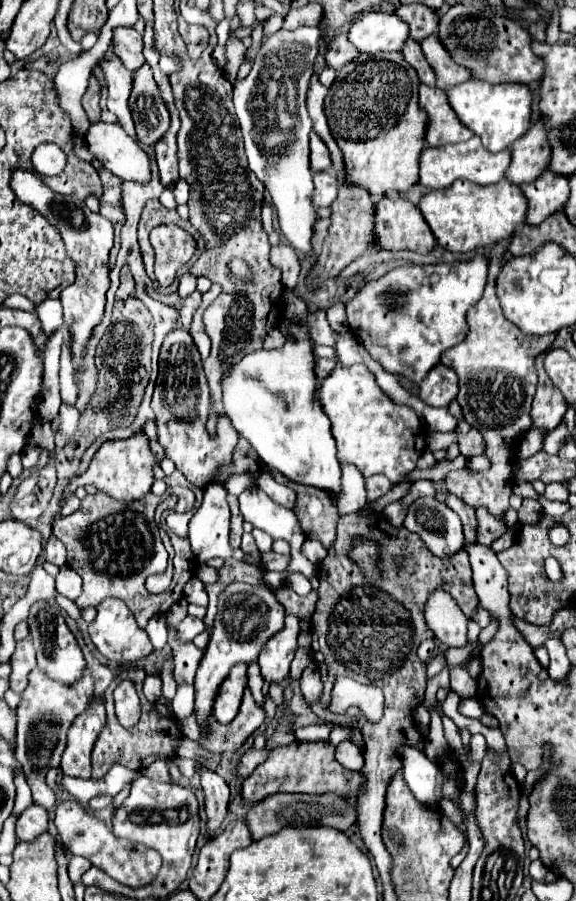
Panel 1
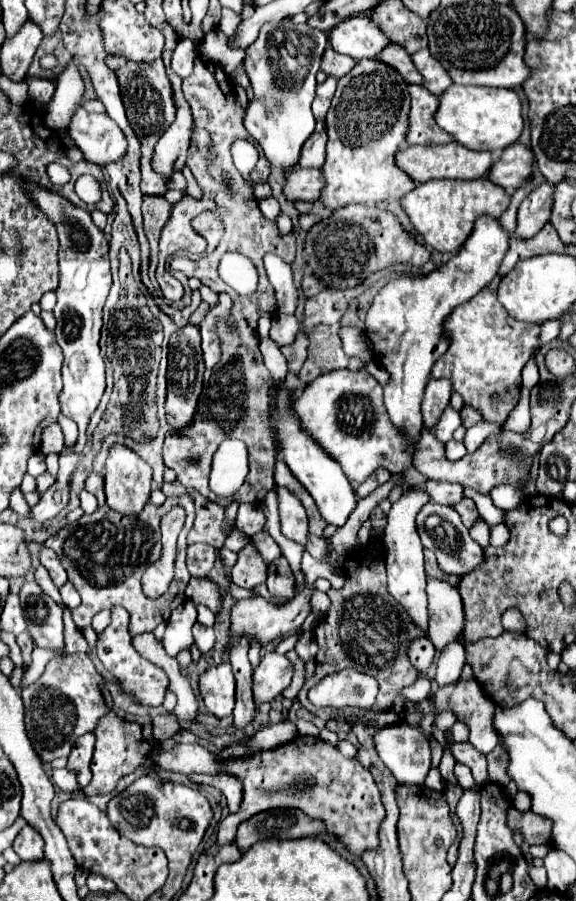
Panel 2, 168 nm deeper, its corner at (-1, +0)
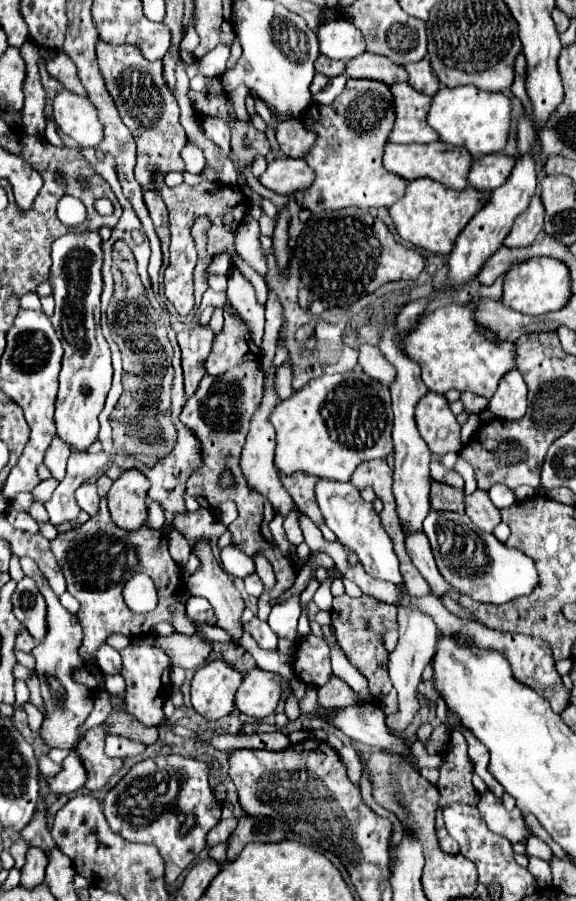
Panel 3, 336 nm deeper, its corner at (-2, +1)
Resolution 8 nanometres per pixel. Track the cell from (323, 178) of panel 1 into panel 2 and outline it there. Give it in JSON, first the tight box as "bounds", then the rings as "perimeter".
{"bounds":[284,168,324,202],"perimeter":[[[316,168],[290,170],[284,186],[284,194],[290,202],[318,202],[324,190],[324,176]]]}

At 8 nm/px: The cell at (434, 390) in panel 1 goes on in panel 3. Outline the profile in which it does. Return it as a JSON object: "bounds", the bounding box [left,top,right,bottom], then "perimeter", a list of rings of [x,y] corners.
{"bounds":[415,391,461,457],"perimeter":[[[429,391],[415,407],[417,429],[435,457],[461,449],[461,425],[457,423],[445,395]]]}

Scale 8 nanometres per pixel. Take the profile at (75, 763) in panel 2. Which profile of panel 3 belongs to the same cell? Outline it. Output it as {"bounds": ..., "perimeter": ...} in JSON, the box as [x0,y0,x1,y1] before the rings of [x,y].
{"bounds":[47,751,87,795],"perimeter":[[[71,751],[69,757],[61,763],[61,771],[57,773],[57,777],[47,779],[47,785],[49,791],[55,795],[69,795],[79,787],[83,787],[85,781],[87,781],[87,773],[81,765],[81,759],[77,757],[75,751]]]}

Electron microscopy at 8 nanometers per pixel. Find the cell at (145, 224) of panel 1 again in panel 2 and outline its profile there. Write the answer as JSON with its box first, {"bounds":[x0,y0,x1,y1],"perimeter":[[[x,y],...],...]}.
{"bounds":[142,196,172,238],"perimeter":[[[144,196],[142,214],[144,214],[146,238],[160,238],[162,224],[166,224],[170,218],[170,208],[172,204],[164,196]]]}

